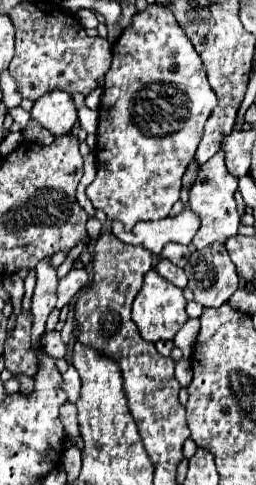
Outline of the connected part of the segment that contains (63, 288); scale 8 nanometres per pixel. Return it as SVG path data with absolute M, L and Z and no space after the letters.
M82 267L82 269L72 269L66 277L62 277L60 279L60 283L58 283L58 303L56 303L56 307L58 309L62 309L66 303L70 303L72 301L72 297L84 287L88 283L88 273L86 273L86 269Z

